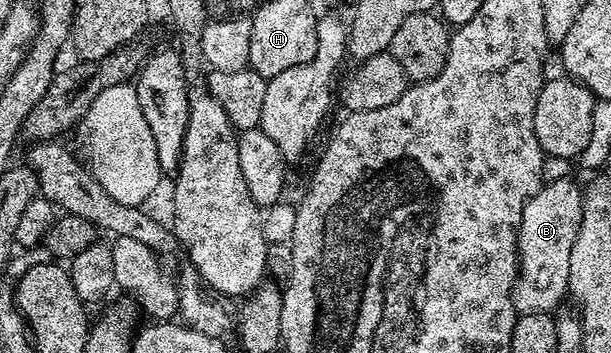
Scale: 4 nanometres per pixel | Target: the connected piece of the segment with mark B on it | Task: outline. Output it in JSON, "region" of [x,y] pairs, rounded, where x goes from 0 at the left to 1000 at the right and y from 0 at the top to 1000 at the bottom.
{"region":[[[935,504],[894,513],[879,550],[866,561],[853,606],[849,776],[836,827],[845,887],[907,887],[921,839],[925,850],[930,836],[931,720],[938,720],[938,686],[944,686],[944,663],[951,652],[957,552],[956,535],[946,533],[938,513]]]}

